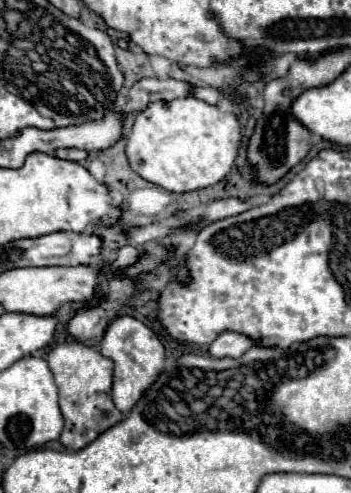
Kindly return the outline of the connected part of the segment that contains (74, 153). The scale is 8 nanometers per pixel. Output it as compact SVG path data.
M60 148L54 152L54 156L58 158L64 158L64 160L74 160L74 162L80 162L88 156L86 150L80 150L80 148Z

